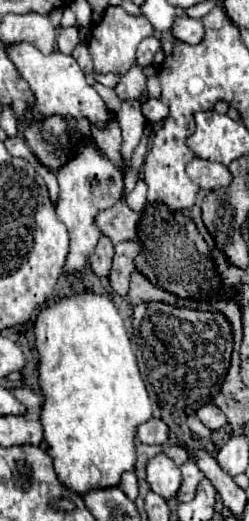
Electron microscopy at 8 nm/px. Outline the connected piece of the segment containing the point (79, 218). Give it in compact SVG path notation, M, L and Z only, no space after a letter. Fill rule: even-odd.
M68 130L68 136L72 136L76 144L72 148L74 150L72 158L56 170L56 178L60 186L56 214L66 224L70 234L70 254L66 258L64 270L78 272L88 262L90 252L96 248L96 242L100 238L100 230L94 224L96 214L100 210L112 208L120 200L120 194L124 192L124 172L108 156L104 156L94 144L94 140L84 136L82 130Z

